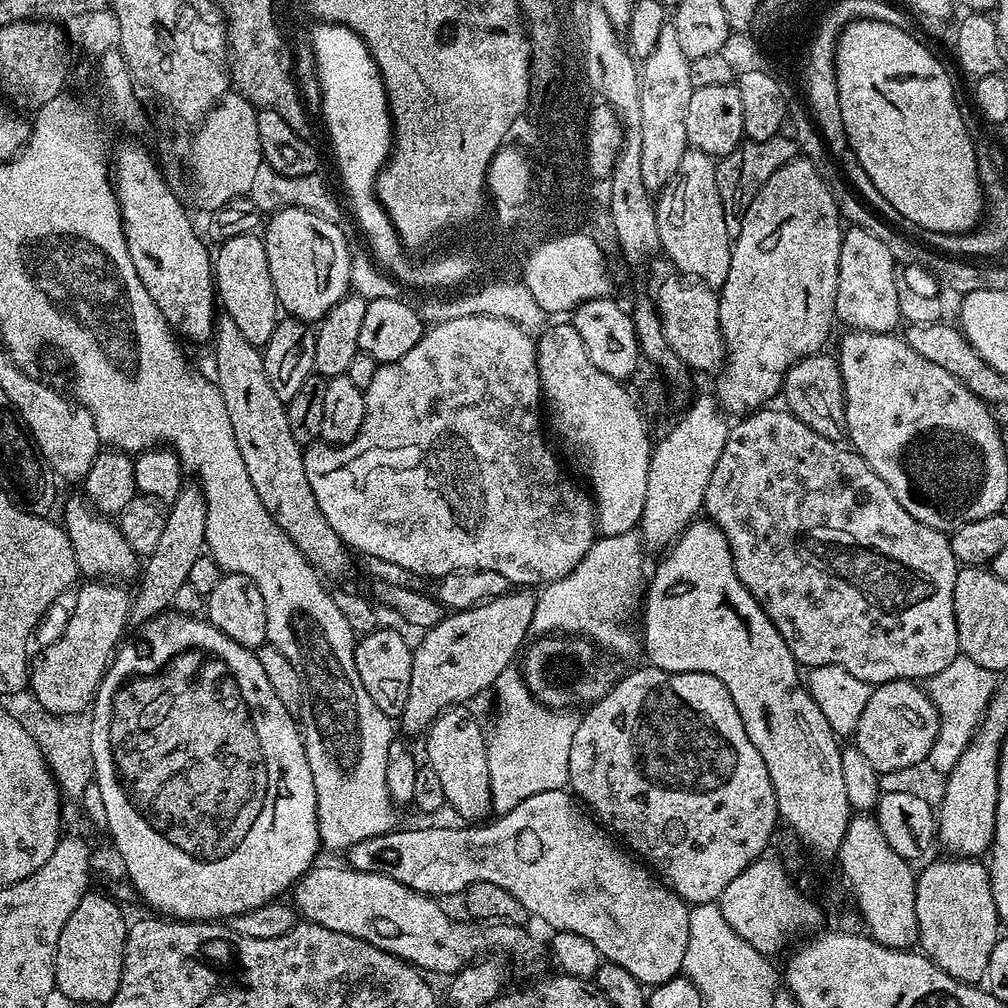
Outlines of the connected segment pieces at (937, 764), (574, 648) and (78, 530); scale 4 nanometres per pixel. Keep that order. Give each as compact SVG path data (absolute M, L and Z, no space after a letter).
M958 655L946 670L938 670L938 674L929 676L926 681L928 697L934 702L934 706L940 715L938 726L938 738L930 750L926 764L940 774L947 774L962 758L966 746L972 741L972 735L980 725L984 717L984 711L988 709L988 703L998 691L997 673L986 670L986 666L978 666L978 662L970 662L970 658Z
M544 634L534 640L527 645L522 656L523 683L548 708L568 710L573 707L571 704L591 706L601 700L618 679L618 672L608 665L609 657L583 635Z
M87 499L68 500L64 504L62 527L74 546L74 558L79 575L84 578L120 578L116 576L135 577L138 572L138 557L130 550L130 542L122 538L119 523L112 524L107 515L101 514L88 503Z

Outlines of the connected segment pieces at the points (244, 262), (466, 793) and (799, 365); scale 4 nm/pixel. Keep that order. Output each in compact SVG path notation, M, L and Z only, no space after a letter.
M259 235L230 238L214 252L214 279L219 303L223 311L234 318L238 330L256 348L263 349L270 342L278 323L278 305L274 286L270 282L270 266L266 262L266 250Z
M453 706L447 708L445 712L441 713L440 716L437 716L436 720L432 725L428 727L426 733L426 739L428 739L428 760L426 760L427 767L438 770L438 779L442 781L442 790L446 794L444 799L445 805L450 809L453 808L458 815L461 816L461 821L464 822L484 822L489 819L490 813L492 812L492 795L490 794L490 770L488 769L488 743L486 741L486 732L485 729L480 729L480 724L467 712L467 707L464 706Z
M817 354L796 361L788 369L782 385L783 403L810 430L822 434L828 440L843 441L846 436L846 406L844 405L844 383L840 373L840 362L835 355Z

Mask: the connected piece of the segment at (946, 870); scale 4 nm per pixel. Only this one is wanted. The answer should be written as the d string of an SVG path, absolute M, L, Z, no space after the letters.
M976 858L943 859L933 864L925 863L925 868L919 869L916 877L916 909L920 931L918 948L950 978L961 980L963 984L979 985L984 980L986 966L990 962L990 950L994 950L1002 931L1000 916L994 906L994 894L990 890L988 869Z

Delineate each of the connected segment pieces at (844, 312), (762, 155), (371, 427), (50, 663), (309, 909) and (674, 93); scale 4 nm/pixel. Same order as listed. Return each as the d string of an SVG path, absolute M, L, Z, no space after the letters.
M851 226L843 229L841 256L838 258L838 286L835 319L848 330L891 333L902 317L898 304L898 287L894 270L898 262L886 245L870 230Z
M781 134L766 142L748 140L740 143L729 156L719 157L716 165L718 190L722 198L726 230L729 236L735 238L742 230L743 215L746 214L747 207L750 206L751 200L758 194L763 183L784 163L788 163L798 156L795 139L791 135L787 135Z
M459 316L433 323L416 343L414 350L402 354L402 358L394 362L377 367L374 382L370 382L370 386L364 389L368 413L364 416L360 435L355 436L349 444L337 446L317 442L304 448L304 465L310 490L314 490L314 498L318 498L318 506L326 522L349 549L356 551L357 548L357 553L394 562L423 578L439 578L451 572L494 570L494 574L502 574L502 578L506 578L512 586L549 584L570 574L570 570L574 570L574 566L582 562L592 543L598 539L596 506L593 497L583 487L580 489L560 469L555 454L548 449L546 424L545 421L544 424L540 421L542 393L536 361L537 341L533 337L531 340L520 327L517 321L510 320L507 316Z
M84 582L75 589L76 601L72 604L72 613L64 624L64 633L53 644L48 644L40 652L40 657L30 664L30 691L46 711L56 716L84 714L92 707L92 699L96 697L96 687L112 662L112 657L121 643L120 635L124 627L129 627L128 610L130 592L119 588L116 582Z
M322 864L309 868L290 892L291 903L307 923L362 938L428 974L455 974L473 959L471 926L451 920L439 899L406 887L383 870Z
M671 22L665 23L662 35L654 46L652 53L642 62L639 69L640 77L640 105L642 106L642 182L646 182L646 190L651 194L658 194L670 182L674 176L674 170L682 163L682 154L689 150L689 142L686 138L686 109L690 107L690 84L691 61L686 58L682 51L682 45L674 35L674 26Z

